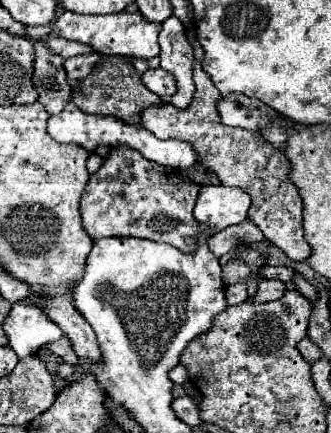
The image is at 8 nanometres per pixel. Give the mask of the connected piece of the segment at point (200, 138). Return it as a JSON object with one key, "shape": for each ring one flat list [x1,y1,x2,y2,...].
{"shape":[[194,62,194,84,196,84,196,94,194,94,188,108,176,110,176,106,172,106,170,102,158,102,158,106,148,106,146,110,142,110,142,126,146,130,150,130,152,134,156,134,160,140,174,138,174,140,184,140,184,142,192,144,192,148,196,150,198,162,204,168,208,168,210,172,214,172,224,186,240,186,252,196,252,206,248,210,248,218,262,230,264,238,268,242,272,242,274,246,282,248,288,258,306,260,312,254,312,248,304,238,304,230,302,230,304,202,302,202,302,196,300,196,298,188,290,180,290,172,292,172,290,160,284,156,282,150,274,148,260,134,254,134,254,132,244,130,244,128,230,128,230,126,224,126,220,122,220,114,218,114,220,94,218,94,218,88,210,82,210,76,202,70,202,66,198,62]]}

